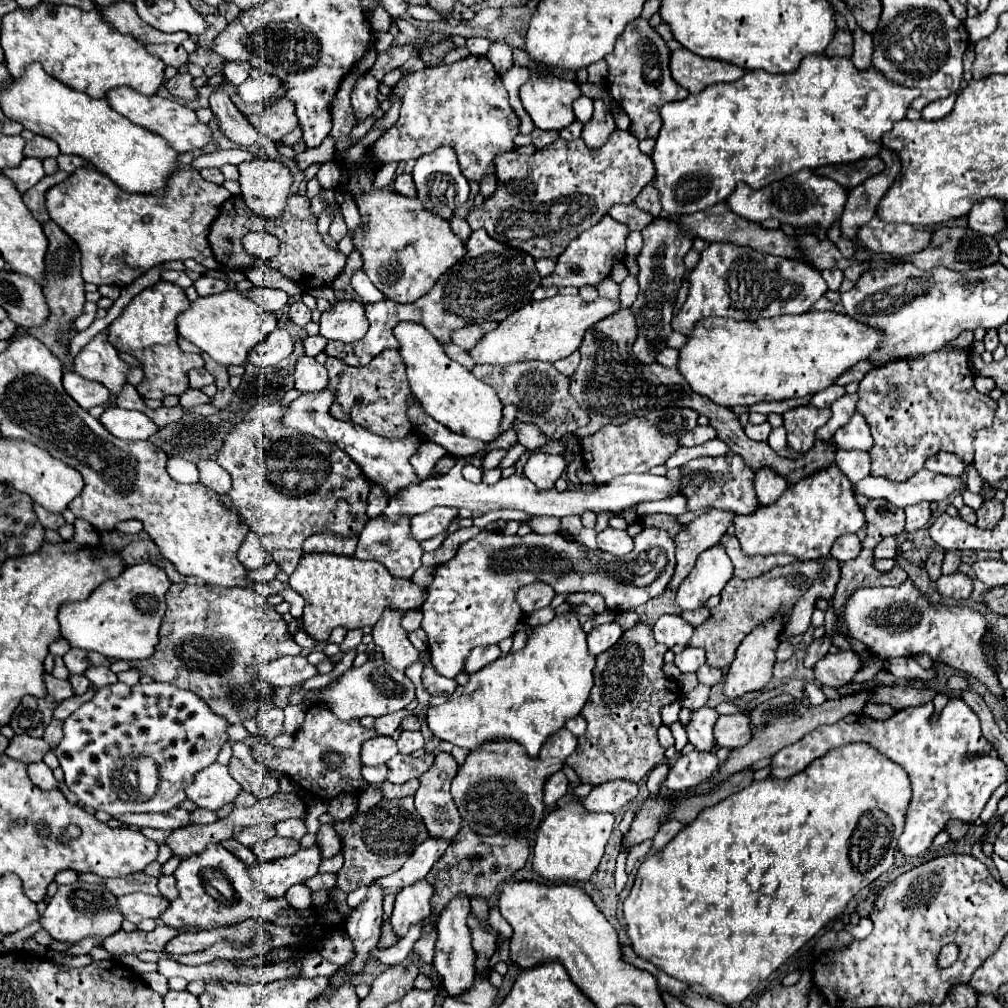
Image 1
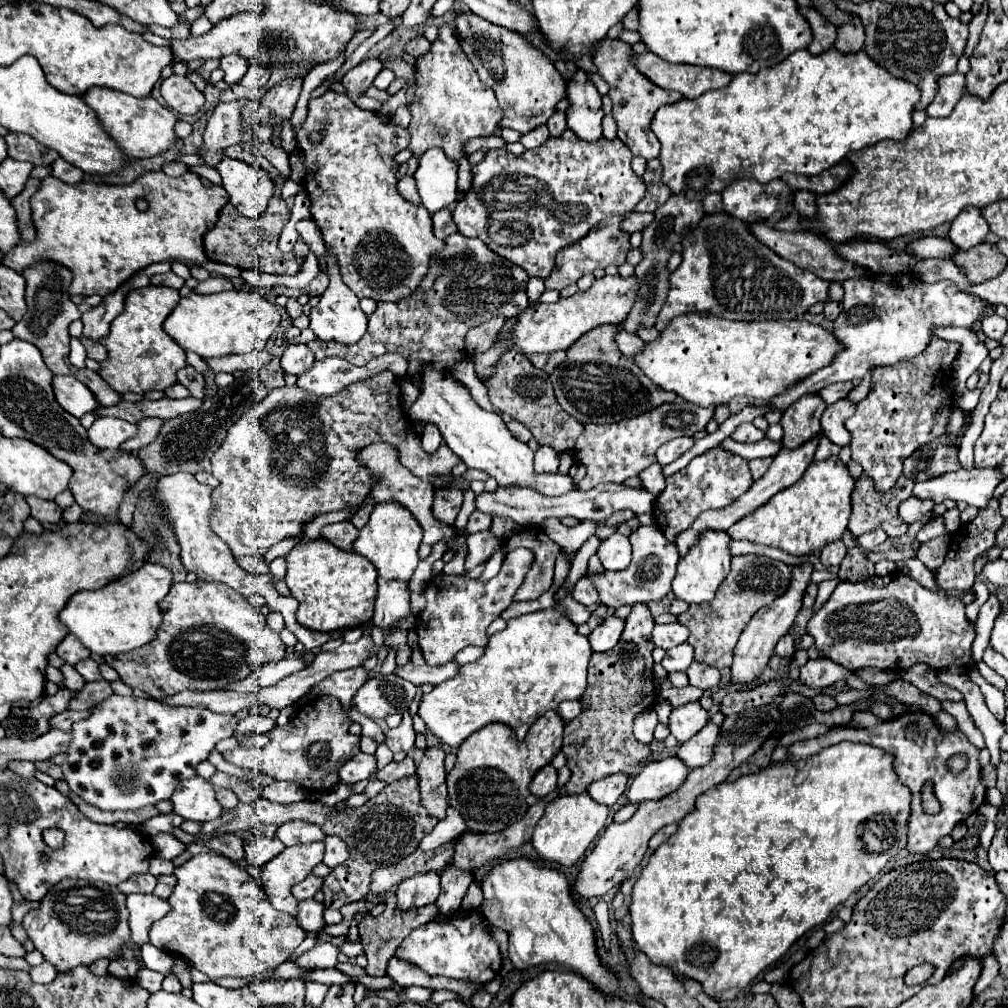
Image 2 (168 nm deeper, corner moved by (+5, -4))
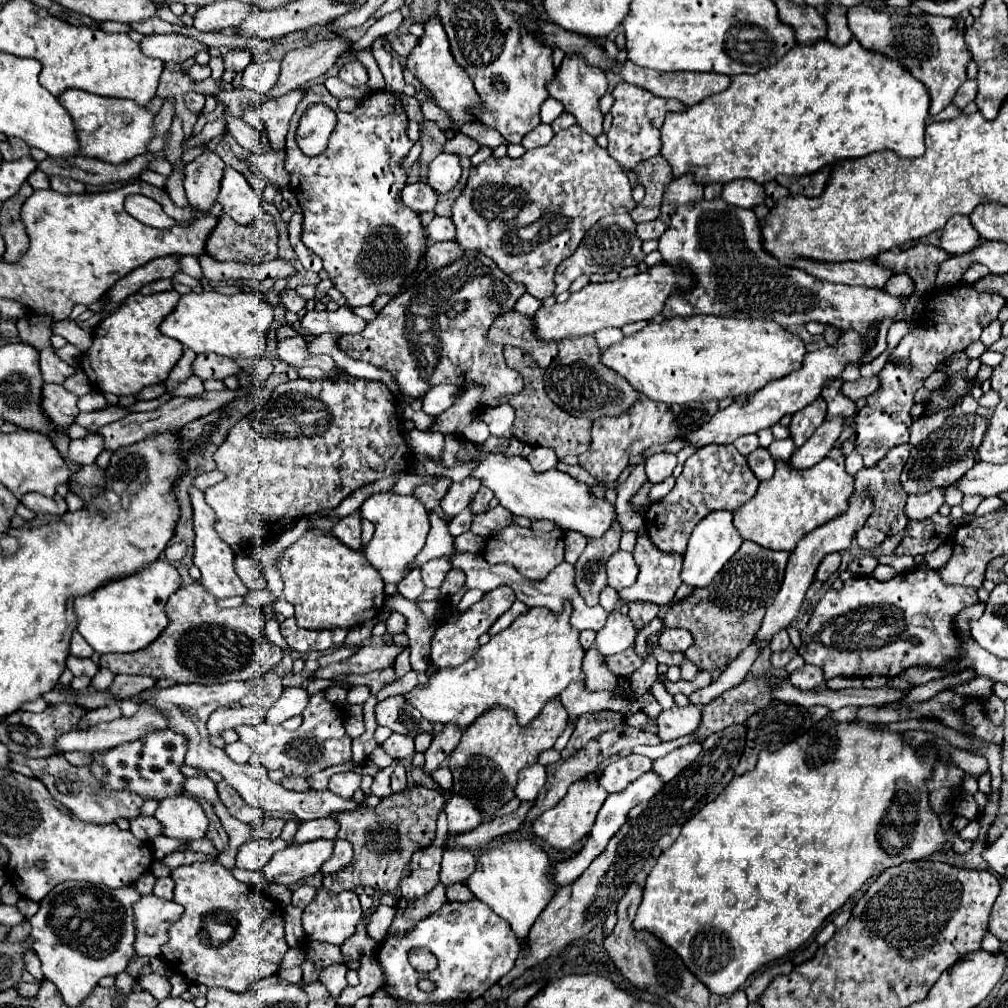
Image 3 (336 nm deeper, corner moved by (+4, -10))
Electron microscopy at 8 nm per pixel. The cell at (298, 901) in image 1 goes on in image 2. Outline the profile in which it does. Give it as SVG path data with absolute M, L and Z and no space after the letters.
M302 900L298 902L298 924L306 930L306 932L316 932L324 928L324 918L322 918L324 906L316 900Z

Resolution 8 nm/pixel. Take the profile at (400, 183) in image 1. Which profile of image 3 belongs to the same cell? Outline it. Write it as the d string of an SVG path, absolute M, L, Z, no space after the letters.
M415 182L415 184L407 184L403 188L403 202L415 210L417 214L433 210L437 204L437 194L431 186L427 186L425 182Z

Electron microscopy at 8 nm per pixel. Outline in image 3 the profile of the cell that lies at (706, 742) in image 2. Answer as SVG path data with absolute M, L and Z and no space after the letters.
M691 742L687 746L675 748L673 752L669 752L663 758L653 760L653 772L663 780L669 782L673 780L683 768L687 768L687 764L691 764L701 752L701 744L699 742Z

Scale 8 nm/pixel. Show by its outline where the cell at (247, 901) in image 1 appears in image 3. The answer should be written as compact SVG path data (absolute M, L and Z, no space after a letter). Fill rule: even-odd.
M195 862L189 866L179 866L171 872L175 882L175 902L179 902L185 912L171 926L169 942L163 944L161 956L169 962L169 966L183 974L191 984L203 984L207 988L227 988L231 992L247 992L247 988L263 978L273 976L279 970L279 964L289 950L285 942L283 930L283 910L277 908L271 900L261 902L249 884L243 884L233 878L233 874L221 864L203 864ZM213 930L231 930L225 932L225 938L215 938Z

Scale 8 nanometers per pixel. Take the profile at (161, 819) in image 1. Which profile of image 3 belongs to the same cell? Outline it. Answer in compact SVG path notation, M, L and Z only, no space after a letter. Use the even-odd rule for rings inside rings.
M9 754L11 760L15 762L21 762L21 764L27 764L31 770L33 770L33 776L39 778L47 790L51 792L51 796L55 800L59 800L63 806L67 806L79 820L85 820L85 822L91 822L91 824L111 824L119 818L135 818L139 816L139 806L143 804L143 798L137 796L137 794L131 794L131 792L107 792L103 788L99 788L97 792L97 786L101 786L89 772L89 768L85 766L73 766L65 760L65 756L51 756L51 758L43 758L43 760L27 760L19 754ZM89 794L101 794L99 800L95 798L89 798Z

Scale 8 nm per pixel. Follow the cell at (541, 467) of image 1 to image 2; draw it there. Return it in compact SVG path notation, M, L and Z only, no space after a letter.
M540 446L534 456L536 474L556 474L558 472L558 454L550 446Z

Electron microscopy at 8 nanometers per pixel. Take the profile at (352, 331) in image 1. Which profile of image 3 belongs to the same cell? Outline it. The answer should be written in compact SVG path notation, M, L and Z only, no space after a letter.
M341 306L335 312L323 310L309 310L303 318L301 318L301 328L307 334L323 334L323 332L339 332L339 334L359 334L363 332L363 328L367 326L367 322L363 318L359 318L357 314L353 314L353 310L349 306Z

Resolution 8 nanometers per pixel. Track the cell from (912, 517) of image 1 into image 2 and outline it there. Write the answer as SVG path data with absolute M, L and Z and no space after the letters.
M910 496L906 502L900 504L900 518L906 524L914 524L918 520L924 520L930 512L932 512L934 502L926 502L926 500L918 500L914 496Z

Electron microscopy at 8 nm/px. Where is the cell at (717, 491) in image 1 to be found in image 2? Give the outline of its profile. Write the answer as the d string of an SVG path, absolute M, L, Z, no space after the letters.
M720 446L708 450L706 454L694 458L684 470L666 478L666 490L656 498L654 516L660 530L670 542L674 542L678 532L684 532L692 526L700 512L710 508L726 508L736 498L740 498L754 484L748 460L738 454L726 452Z

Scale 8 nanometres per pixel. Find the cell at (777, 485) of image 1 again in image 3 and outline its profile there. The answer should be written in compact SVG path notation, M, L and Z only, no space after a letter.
M757 448L755 452L751 452L747 456L747 462L749 462L749 468L753 470L753 474L763 482L763 480L769 480L775 472L775 462L769 454L767 448Z

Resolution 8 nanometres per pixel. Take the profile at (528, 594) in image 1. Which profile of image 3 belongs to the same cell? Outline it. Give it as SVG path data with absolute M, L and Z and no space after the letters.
M509 524L501 528L499 532L491 534L487 538L487 544L483 548L483 558L489 564L499 564L499 562L509 562L513 564L521 574L525 574L531 580L543 580L555 566L563 562L563 532L533 532L529 528L521 528L515 524Z

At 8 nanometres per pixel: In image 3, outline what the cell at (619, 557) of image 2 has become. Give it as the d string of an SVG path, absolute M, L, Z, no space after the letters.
M619 550L611 560L607 562L607 576L609 576L609 586L615 588L617 592L635 584L637 578L637 564L629 552Z

